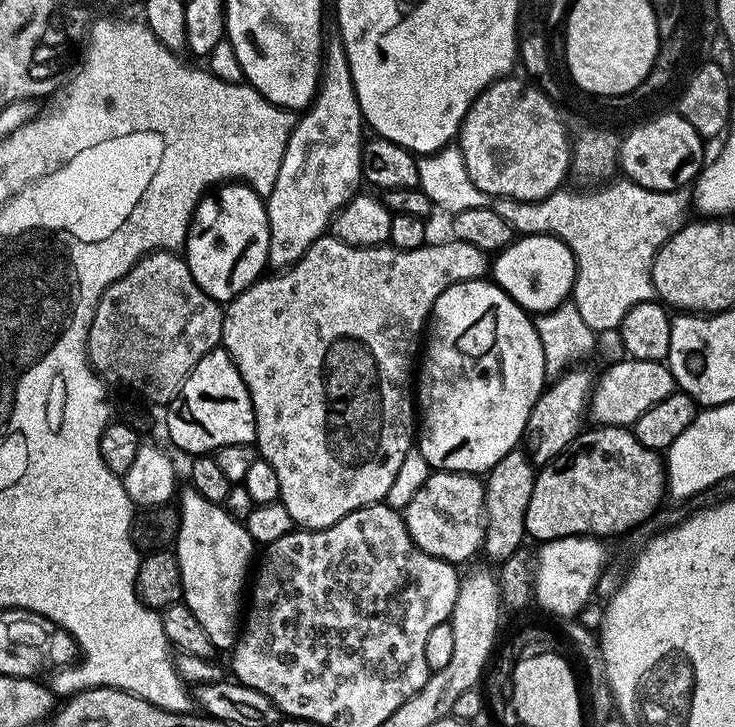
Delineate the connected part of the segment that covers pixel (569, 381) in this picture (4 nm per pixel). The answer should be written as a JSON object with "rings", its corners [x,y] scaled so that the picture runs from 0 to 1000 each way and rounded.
{"rings":[[[789,509],[767,512],[735,546],[721,569],[716,620],[724,629],[725,638],[731,641],[750,638],[752,633],[759,631],[782,608],[796,587],[795,572],[797,578],[808,538],[808,517],[805,523],[803,513],[786,510]]]}

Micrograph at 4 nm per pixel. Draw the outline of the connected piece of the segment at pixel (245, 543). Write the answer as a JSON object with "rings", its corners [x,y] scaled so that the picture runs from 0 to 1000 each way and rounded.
{"rings":[[[260,669],[244,678],[242,703],[245,733],[237,761],[245,774],[250,802],[249,829],[264,839],[269,856],[275,856],[280,872],[286,872],[286,883],[291,883],[294,893],[320,893],[329,864],[327,824],[331,820],[333,824],[335,805],[344,780],[343,763],[351,759],[351,750],[340,740],[336,725],[328,717],[320,715],[295,695],[280,691],[280,685],[275,685],[275,680],[265,677]]]}

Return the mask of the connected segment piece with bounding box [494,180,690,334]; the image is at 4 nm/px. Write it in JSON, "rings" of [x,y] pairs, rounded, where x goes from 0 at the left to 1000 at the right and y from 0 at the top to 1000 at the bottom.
{"rings":[[[856,248],[848,250],[849,253],[838,252],[833,250],[810,261],[781,261],[786,264],[763,261],[755,264],[748,272],[733,275],[731,281],[682,274],[676,274],[672,281],[675,293],[688,300],[688,305],[694,305],[694,311],[703,322],[758,325],[781,349],[784,398],[778,400],[778,413],[784,428],[790,433],[790,442],[812,459],[833,455],[837,458],[844,454],[852,432],[857,432],[863,421],[886,417],[891,411],[890,360],[903,337],[925,318],[928,312],[925,303],[933,294],[935,281],[936,285],[939,281],[937,265],[931,261],[895,264],[879,261]]]}

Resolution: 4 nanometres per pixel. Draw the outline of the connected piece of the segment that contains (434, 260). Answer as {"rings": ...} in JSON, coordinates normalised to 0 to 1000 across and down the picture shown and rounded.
{"rings":[[[448,322],[427,333],[427,338],[422,338],[419,348],[404,363],[380,377],[370,377],[376,380],[366,378],[350,385],[324,411],[309,420],[302,479],[313,487],[340,536],[348,571],[347,615],[358,633],[373,641],[378,664],[384,667],[381,692],[389,696],[389,702],[395,702],[395,713],[400,713],[404,728],[420,732],[444,729],[449,724],[460,724],[465,713],[487,702],[524,692],[555,626],[563,622],[563,550],[562,546],[561,550],[555,546],[555,527],[559,523],[562,527],[569,486],[573,483],[590,421],[596,410],[607,404],[607,399],[612,399],[612,393],[631,391],[637,385],[657,385],[667,374],[665,354],[656,344],[634,338],[634,333],[623,333],[618,327],[611,329],[611,336],[590,336],[556,347],[544,347],[532,338],[483,341]]]}

